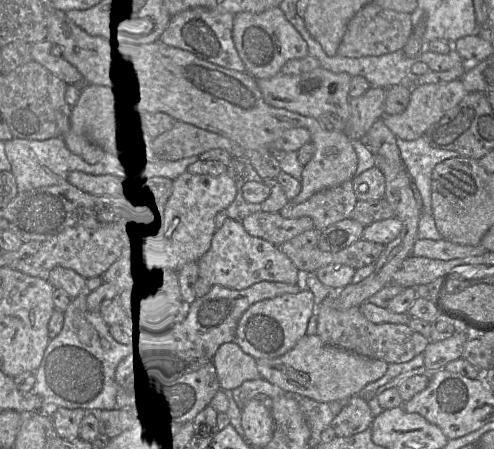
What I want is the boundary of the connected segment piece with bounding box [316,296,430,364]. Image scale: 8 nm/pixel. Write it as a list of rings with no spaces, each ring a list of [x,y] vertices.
[[[330,296],[316,307],[316,314],[317,334],[324,343],[362,356],[383,360],[388,364],[408,362],[424,353],[430,343],[429,339],[412,330],[407,324],[373,323],[361,313],[359,307],[339,310],[334,306]]]

